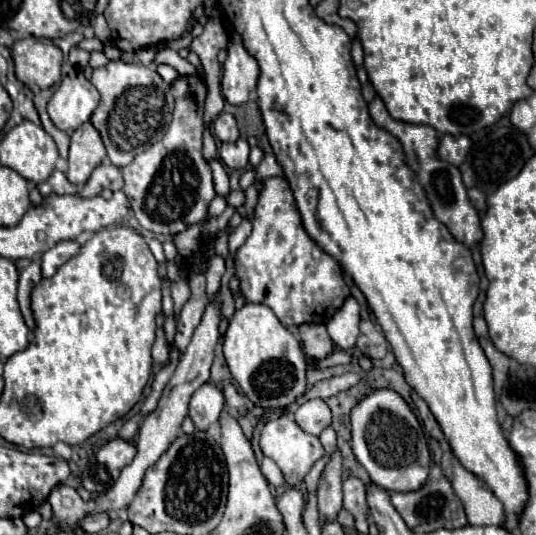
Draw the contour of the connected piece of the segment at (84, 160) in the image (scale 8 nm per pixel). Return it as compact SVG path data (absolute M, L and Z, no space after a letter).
M89 121L83 123L71 135L67 179L75 185L83 185L91 177L93 169L101 165L103 157L105 157L105 147L99 137L99 131Z

